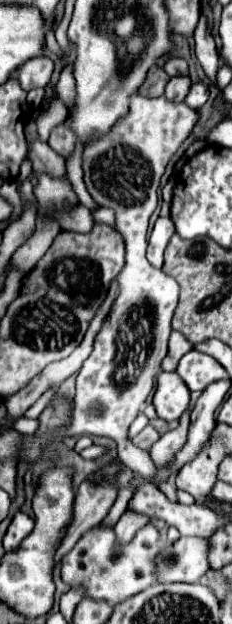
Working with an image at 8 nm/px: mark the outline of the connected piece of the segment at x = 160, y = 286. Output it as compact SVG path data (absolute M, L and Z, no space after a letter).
M130 95L130 111L122 119L118 119L118 123L106 135L94 135L94 139L88 139L88 143L86 143L84 155L82 155L84 181L86 181L88 193L100 207L114 209L116 221L112 227L124 239L126 265L116 277L118 287L120 287L118 299L114 301L114 307L110 309L110 315L106 317L102 331L98 331L98 339L94 341L94 349L92 349L90 357L84 361L84 365L76 377L76 397L74 397L72 421L68 425L64 425L60 433L56 433L58 437L106 435L106 437L112 437L118 445L126 445L128 443L128 427L140 415L142 405L144 405L148 393L152 391L154 377L160 373L160 363L166 357L168 337L172 331L170 319L172 319L176 303L178 303L178 283L148 263L146 231L148 231L150 215L154 213L156 203L158 203L158 187L160 187L160 179L166 171L166 165L170 163L170 159L178 151L178 147L192 135L198 121L200 121L200 115L184 103L168 103L166 97L148 99L142 95Z

